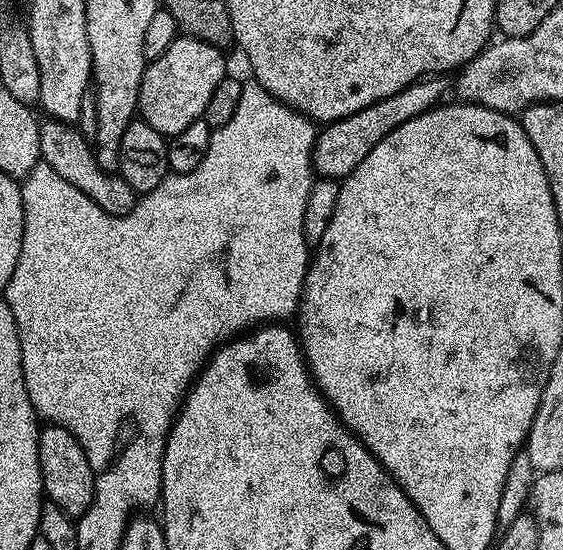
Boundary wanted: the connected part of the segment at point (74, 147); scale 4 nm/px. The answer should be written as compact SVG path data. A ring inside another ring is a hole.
M53 118L43 119L38 130L38 137L42 151L41 159L45 164L52 166L52 170L56 170L56 174L60 174L64 182L72 182L76 190L92 198L96 206L100 206L113 216L123 216L138 205L139 193L135 192L132 186L128 186L128 182L121 174L103 170L91 141L87 140L73 123Z

